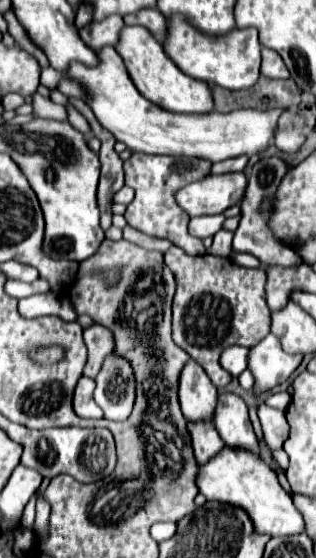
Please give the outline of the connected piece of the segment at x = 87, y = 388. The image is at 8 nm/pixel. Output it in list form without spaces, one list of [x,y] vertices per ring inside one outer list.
[[[82,377],[74,391],[74,411],[78,417],[84,419],[102,419],[102,409],[92,399],[94,393],[94,379]]]

